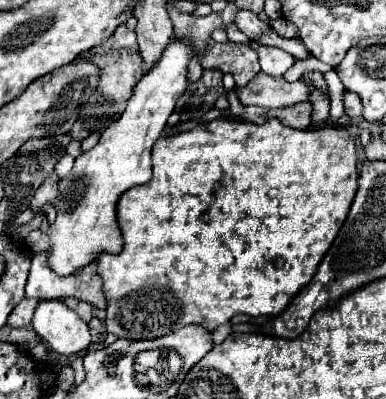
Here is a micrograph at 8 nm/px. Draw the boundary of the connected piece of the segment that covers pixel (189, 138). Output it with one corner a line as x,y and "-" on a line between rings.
218,117
210,123
198,125
186,133
162,135
152,147
152,179
146,185
138,185
122,193
116,207
118,227
124,237
124,247
118,255
102,253
98,257
98,275
104,281
104,295
106,295
106,331
122,337
122,339
156,339
168,335
172,331
182,329
190,323
200,323
206,329
214,331
218,325
226,323
238,313
260,317
260,315
278,315
286,309
290,299
310,283
314,277
318,263
322,261
324,253
336,239
348,211
350,203
358,189
358,171
356,171
356,147
354,139
348,135
346,129
338,125
324,125
312,129
292,129
284,127
278,119
266,119
266,123
246,123
238,119

